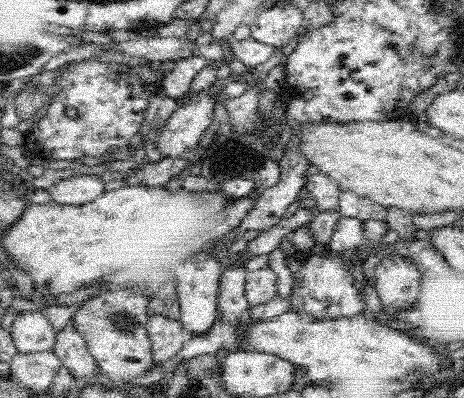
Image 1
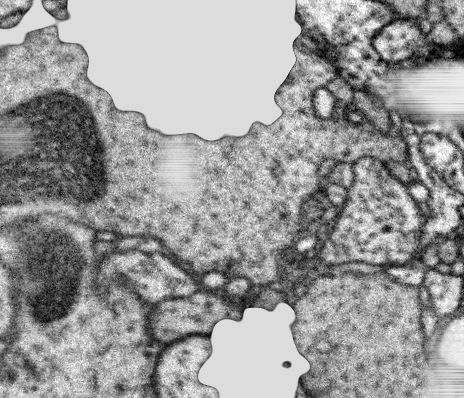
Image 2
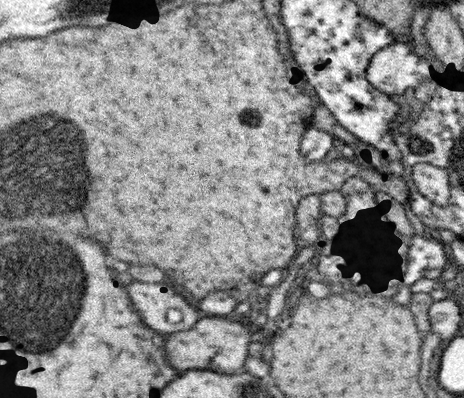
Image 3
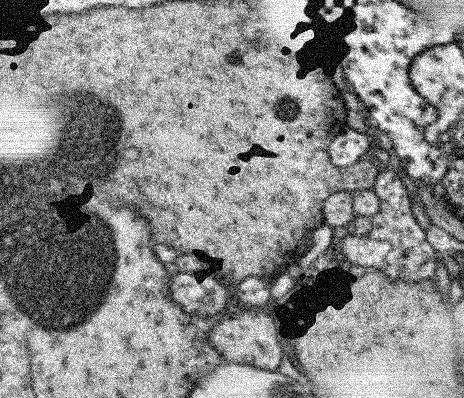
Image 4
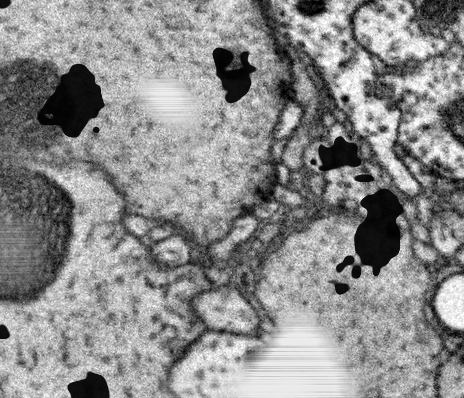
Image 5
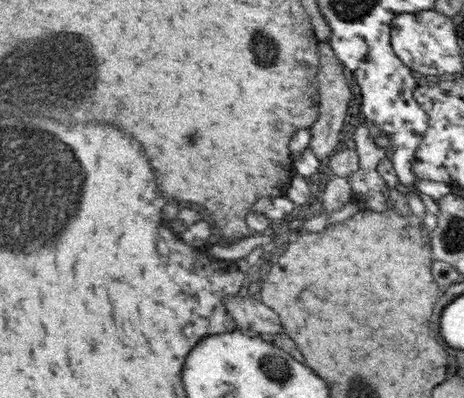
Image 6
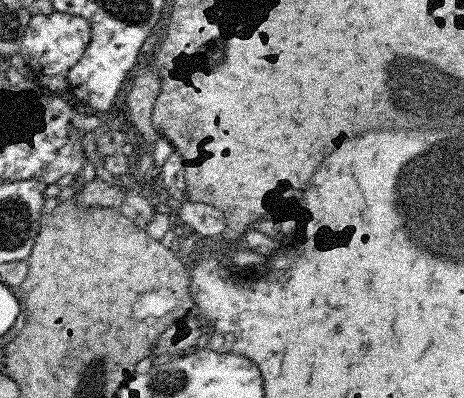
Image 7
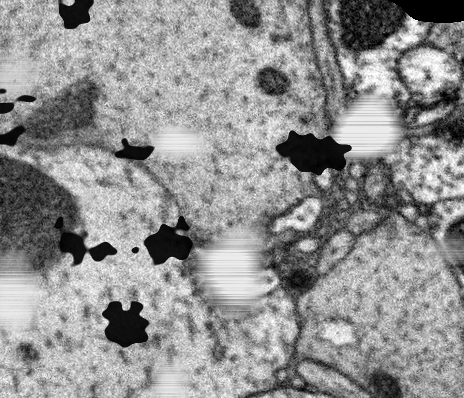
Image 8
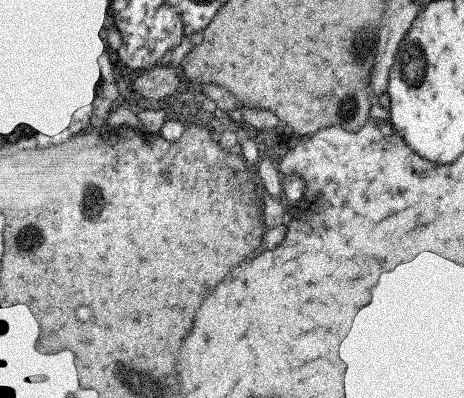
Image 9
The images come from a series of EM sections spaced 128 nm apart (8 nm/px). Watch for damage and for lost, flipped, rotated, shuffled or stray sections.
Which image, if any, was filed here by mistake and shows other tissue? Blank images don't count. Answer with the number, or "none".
1

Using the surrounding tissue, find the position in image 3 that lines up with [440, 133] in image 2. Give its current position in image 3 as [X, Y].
[431, 162]

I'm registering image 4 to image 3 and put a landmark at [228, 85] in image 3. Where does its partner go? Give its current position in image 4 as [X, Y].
[265, 77]

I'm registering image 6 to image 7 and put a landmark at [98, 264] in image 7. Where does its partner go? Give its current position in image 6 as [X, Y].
[366, 262]

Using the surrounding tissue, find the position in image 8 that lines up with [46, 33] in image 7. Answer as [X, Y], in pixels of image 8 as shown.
[433, 62]

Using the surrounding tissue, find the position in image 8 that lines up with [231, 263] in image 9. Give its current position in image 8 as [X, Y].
[186, 201]

